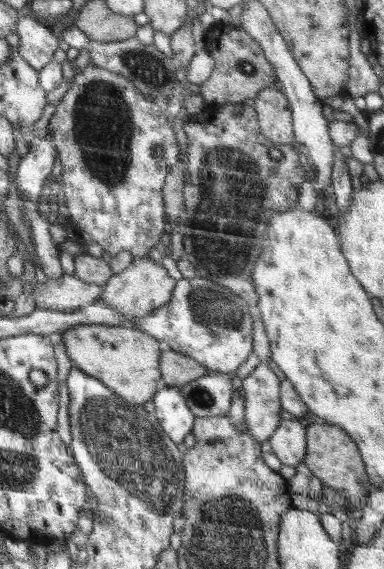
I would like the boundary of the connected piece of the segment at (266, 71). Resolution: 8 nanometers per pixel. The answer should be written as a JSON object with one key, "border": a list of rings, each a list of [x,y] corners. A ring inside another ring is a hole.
{"border":[[[215,22],[205,31],[205,50],[216,63],[212,75],[199,86],[207,106],[245,103],[246,99],[254,100],[264,88],[281,88],[275,70],[251,33],[221,22]]]}

